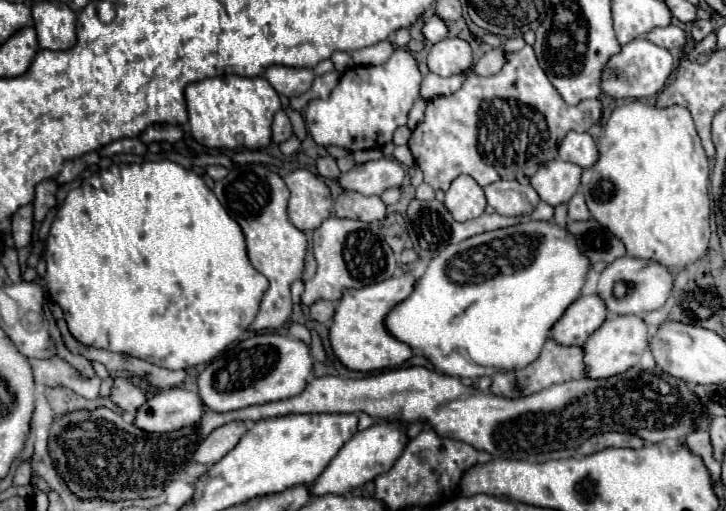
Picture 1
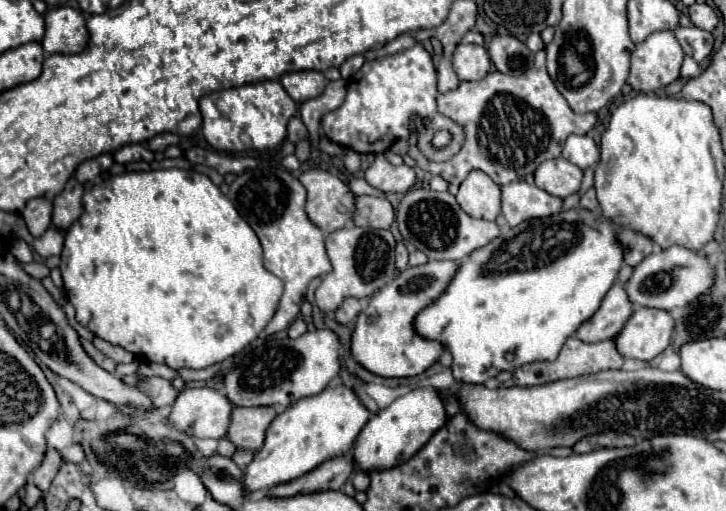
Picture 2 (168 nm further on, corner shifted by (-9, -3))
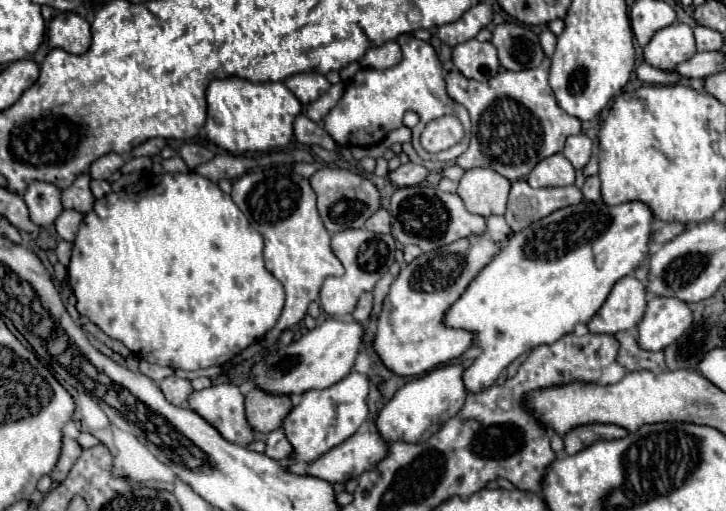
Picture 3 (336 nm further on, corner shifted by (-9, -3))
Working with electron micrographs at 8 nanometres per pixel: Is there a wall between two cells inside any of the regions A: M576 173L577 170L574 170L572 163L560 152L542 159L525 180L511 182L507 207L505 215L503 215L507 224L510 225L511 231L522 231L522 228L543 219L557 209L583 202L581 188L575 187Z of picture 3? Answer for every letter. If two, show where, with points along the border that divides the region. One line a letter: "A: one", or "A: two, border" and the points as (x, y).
A: two, border (526, 179), (535, 187), (574, 185)

